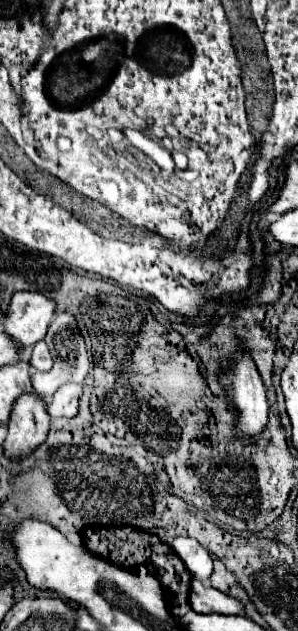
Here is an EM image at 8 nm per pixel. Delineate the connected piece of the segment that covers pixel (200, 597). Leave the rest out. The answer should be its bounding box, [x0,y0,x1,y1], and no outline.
[189,579,243,615]

